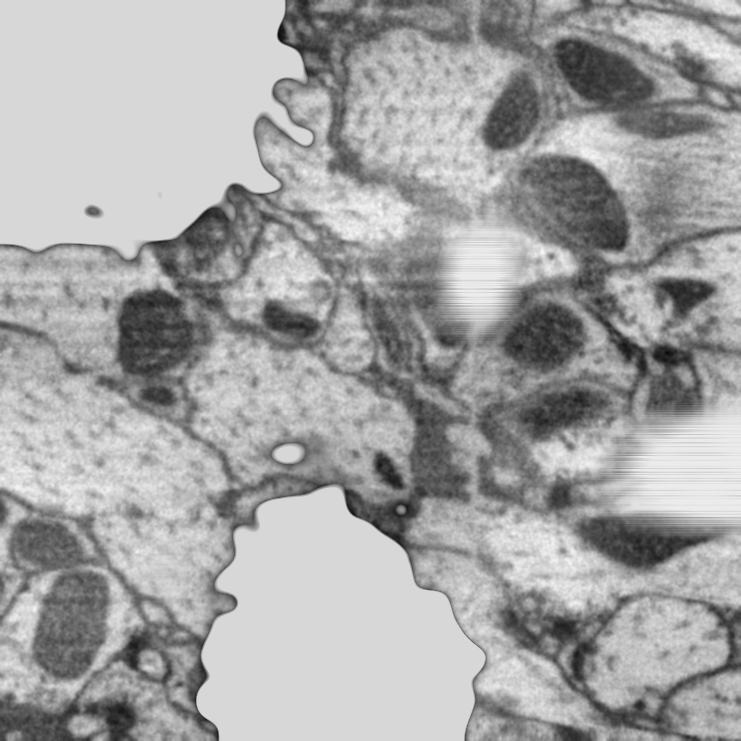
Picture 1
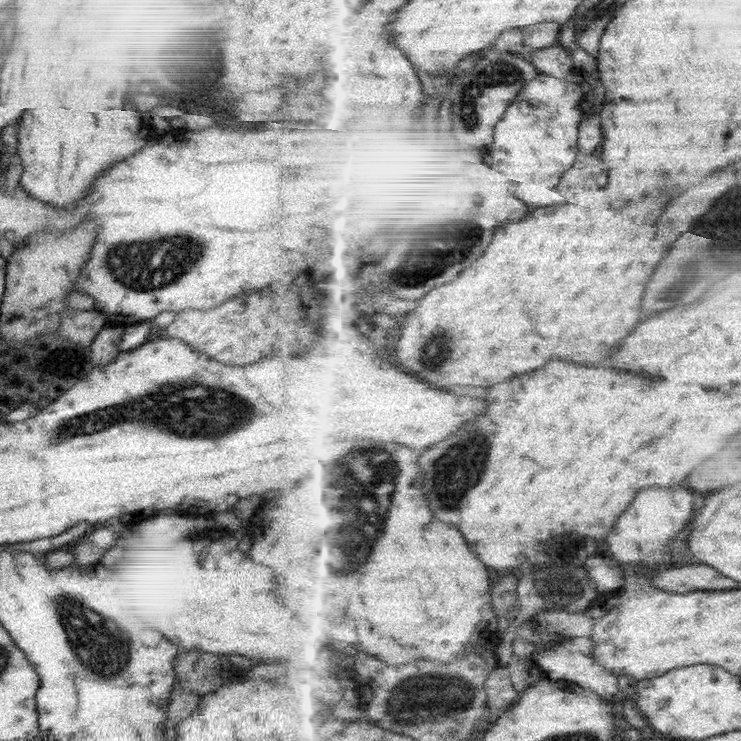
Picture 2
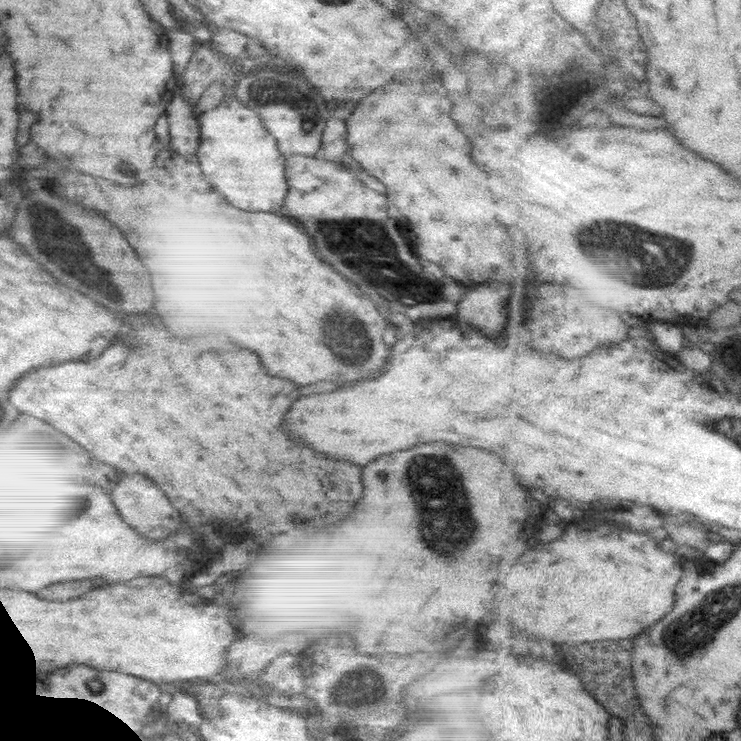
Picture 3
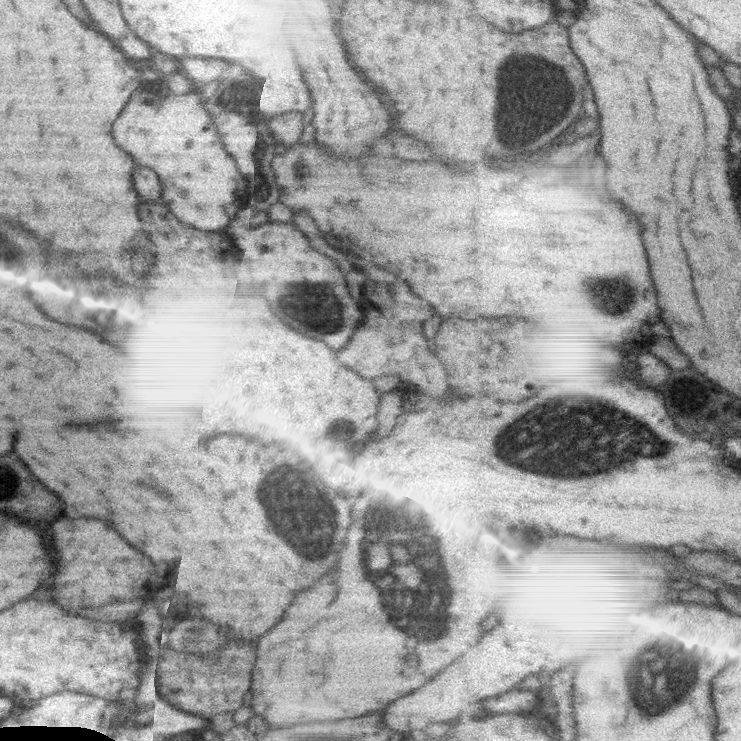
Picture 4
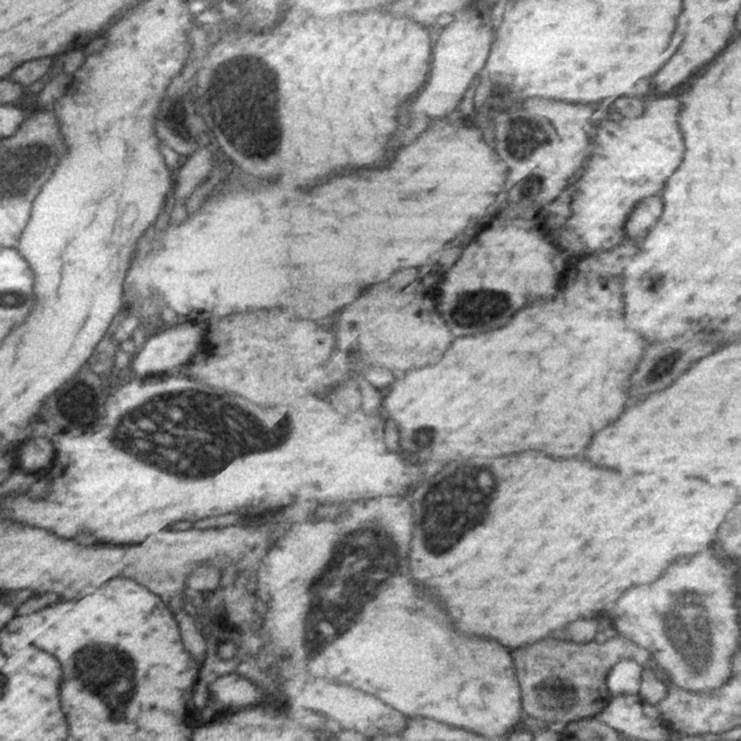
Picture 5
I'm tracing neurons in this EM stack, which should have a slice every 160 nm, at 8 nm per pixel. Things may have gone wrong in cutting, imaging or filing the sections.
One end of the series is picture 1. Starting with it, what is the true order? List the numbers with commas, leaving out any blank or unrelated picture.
1, 5, 4, 2, 3

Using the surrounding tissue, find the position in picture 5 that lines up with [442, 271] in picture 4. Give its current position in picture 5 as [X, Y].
[325, 274]

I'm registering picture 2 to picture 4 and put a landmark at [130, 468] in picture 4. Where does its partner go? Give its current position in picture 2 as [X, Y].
[627, 446]

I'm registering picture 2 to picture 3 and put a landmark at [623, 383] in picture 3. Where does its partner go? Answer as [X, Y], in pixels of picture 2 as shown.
[173, 388]

